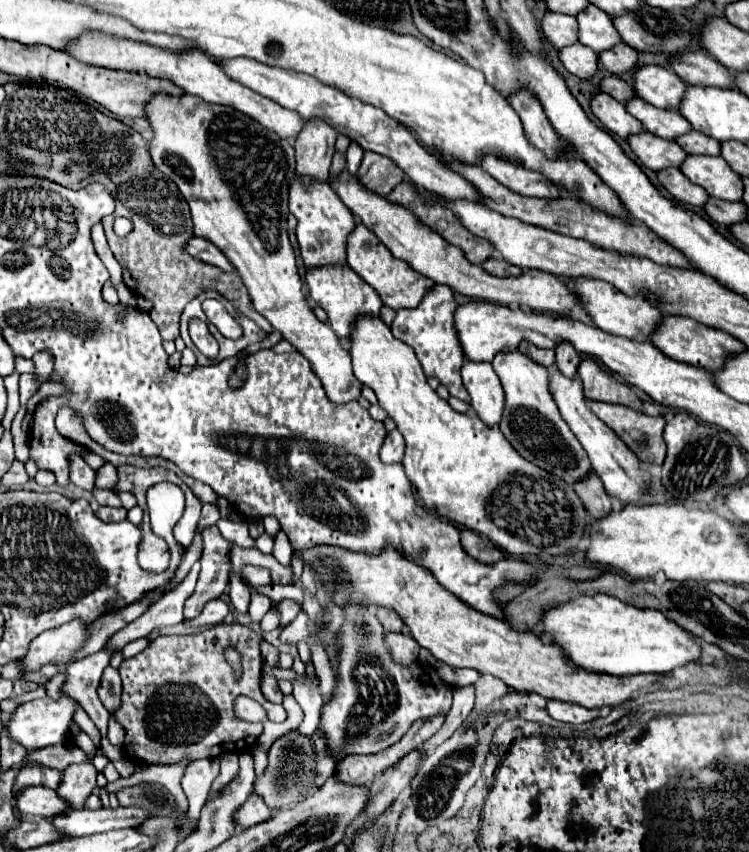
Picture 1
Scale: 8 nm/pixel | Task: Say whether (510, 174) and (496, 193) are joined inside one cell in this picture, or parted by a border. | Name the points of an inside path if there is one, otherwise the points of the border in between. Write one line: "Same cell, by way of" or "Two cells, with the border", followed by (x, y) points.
Two cells, with the border (481, 166), (490, 176), (493, 176), (502, 186), (509, 188), (512, 192), (528, 198), (542, 199)

